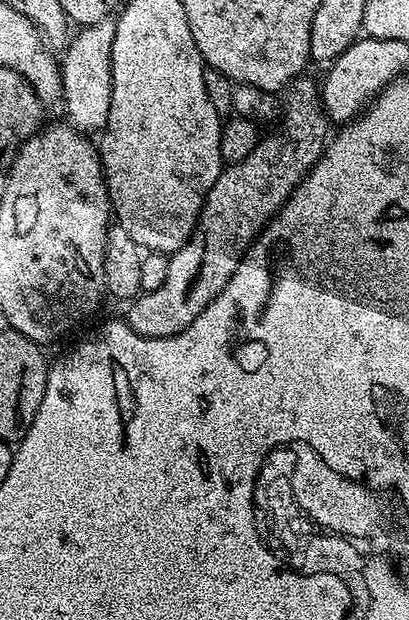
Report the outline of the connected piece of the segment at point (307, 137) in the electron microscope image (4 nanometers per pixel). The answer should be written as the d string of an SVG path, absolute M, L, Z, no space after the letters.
M298 78L284 89L279 123L276 125L278 128L270 136L262 135L258 139L255 150L251 150L251 154L247 154L247 158L243 158L243 162L225 164L222 167L219 178L215 178L215 186L211 186L211 190L203 202L191 238L179 251L169 256L167 278L163 282L163 286L159 286L159 290L141 292L128 305L130 308L127 323L131 326L131 330L135 330L135 334L147 338L167 338L187 330L187 326L191 326L191 322L195 322L195 318L199 318L199 314L203 314L203 310L207 310L211 301L221 293L223 286L227 286L227 282L231 278L231 274L235 274L243 254L253 245L253 239L280 212L289 195L297 189L309 169L323 155L331 136L331 128L329 132L331 121L326 116L325 108L321 104L321 89L318 81L305 79Z

